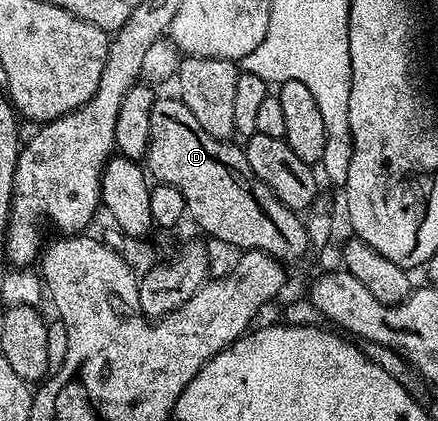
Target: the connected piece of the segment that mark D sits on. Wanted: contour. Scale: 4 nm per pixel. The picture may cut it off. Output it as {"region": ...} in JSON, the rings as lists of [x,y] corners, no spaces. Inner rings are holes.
{"region":[[[156,99],[153,114],[149,118],[149,134],[151,141],[145,157],[146,171],[158,183],[168,184],[178,190],[187,203],[186,215],[195,219],[195,224],[201,231],[208,232],[213,239],[220,240],[223,244],[232,244],[238,250],[264,252],[280,262],[299,260],[306,254],[307,248],[309,249],[307,226],[300,213],[286,208],[275,197],[273,190],[269,190],[265,182],[256,178],[247,161],[246,151],[240,145],[238,148],[231,140],[213,138],[213,134],[207,133],[201,127],[201,122],[193,118],[189,106],[185,106],[182,100]]]}

